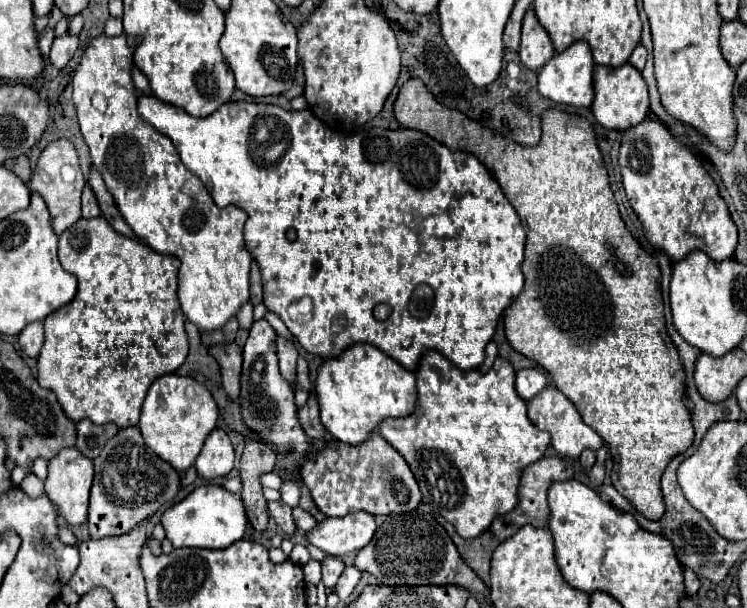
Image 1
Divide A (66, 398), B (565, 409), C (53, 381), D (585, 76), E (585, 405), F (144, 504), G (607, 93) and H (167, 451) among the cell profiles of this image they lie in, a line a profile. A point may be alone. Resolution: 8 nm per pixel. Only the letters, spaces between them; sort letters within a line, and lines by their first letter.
A C
B
D
E
F
G
H

